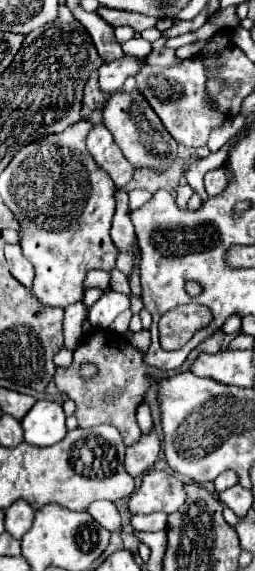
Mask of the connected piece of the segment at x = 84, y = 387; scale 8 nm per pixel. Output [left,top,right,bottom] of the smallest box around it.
[53,328,171,446]

